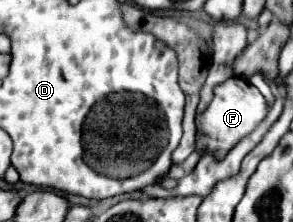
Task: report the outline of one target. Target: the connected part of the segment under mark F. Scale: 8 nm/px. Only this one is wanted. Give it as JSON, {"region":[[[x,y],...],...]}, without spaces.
{"region":[[[233,76],[213,88],[213,100],[201,114],[195,116],[195,126],[197,126],[197,146],[195,148],[203,150],[203,154],[211,154],[215,160],[225,158],[227,152],[239,140],[243,140],[263,122],[267,112],[269,112],[269,106],[263,94],[253,84],[249,84],[249,80]]]}

